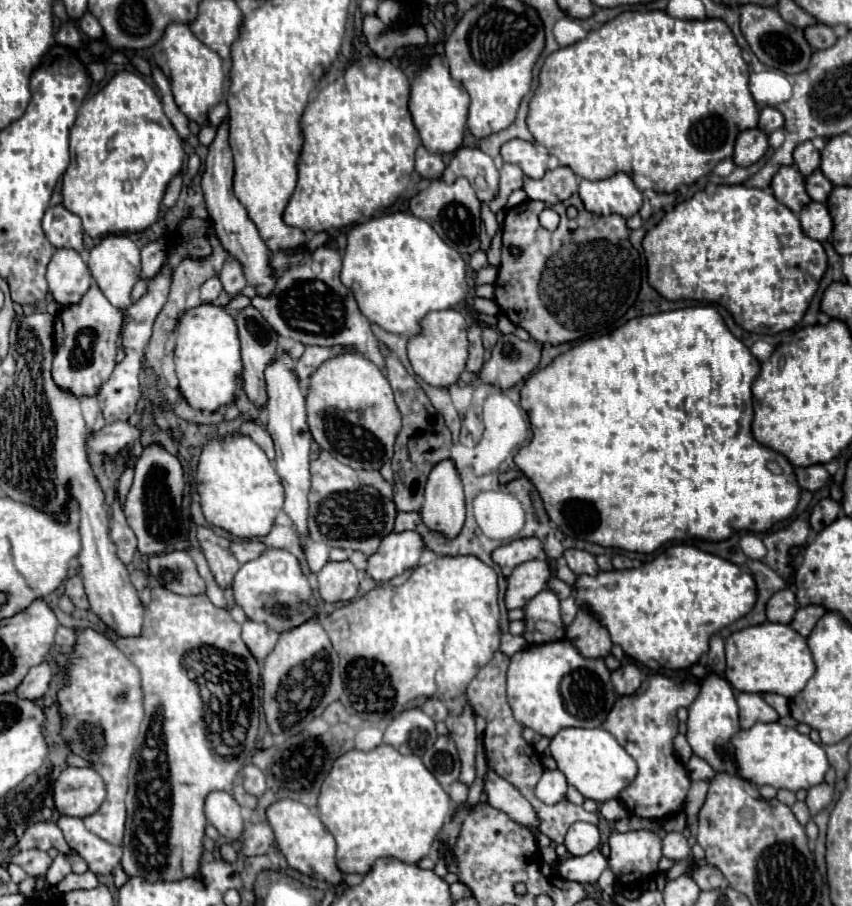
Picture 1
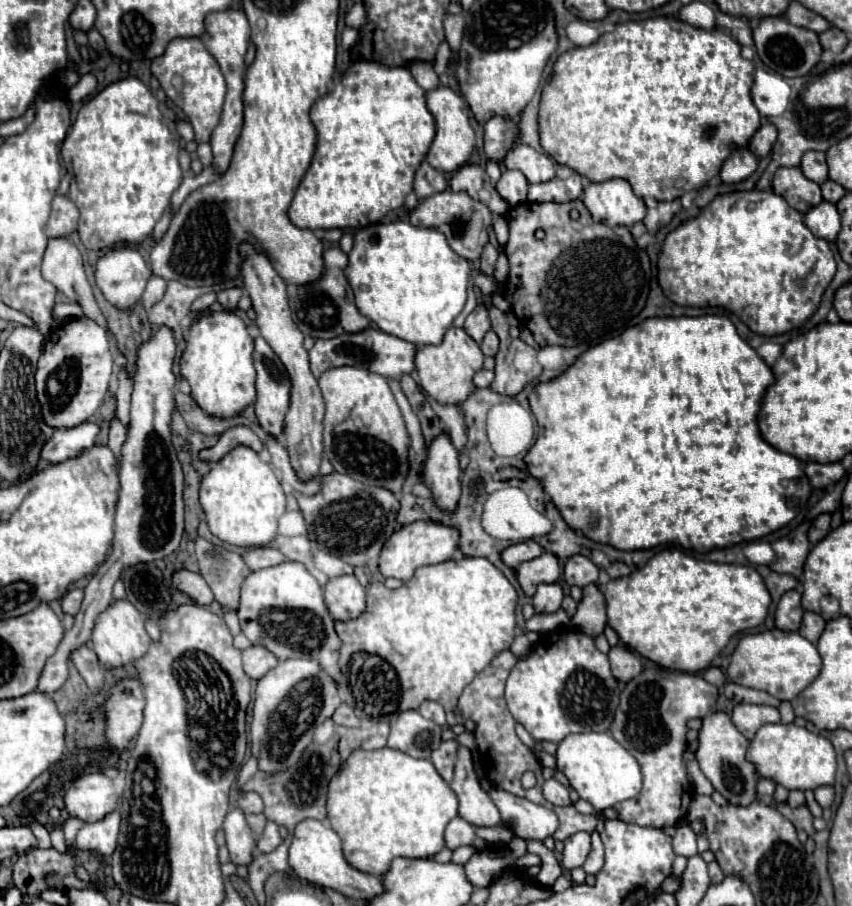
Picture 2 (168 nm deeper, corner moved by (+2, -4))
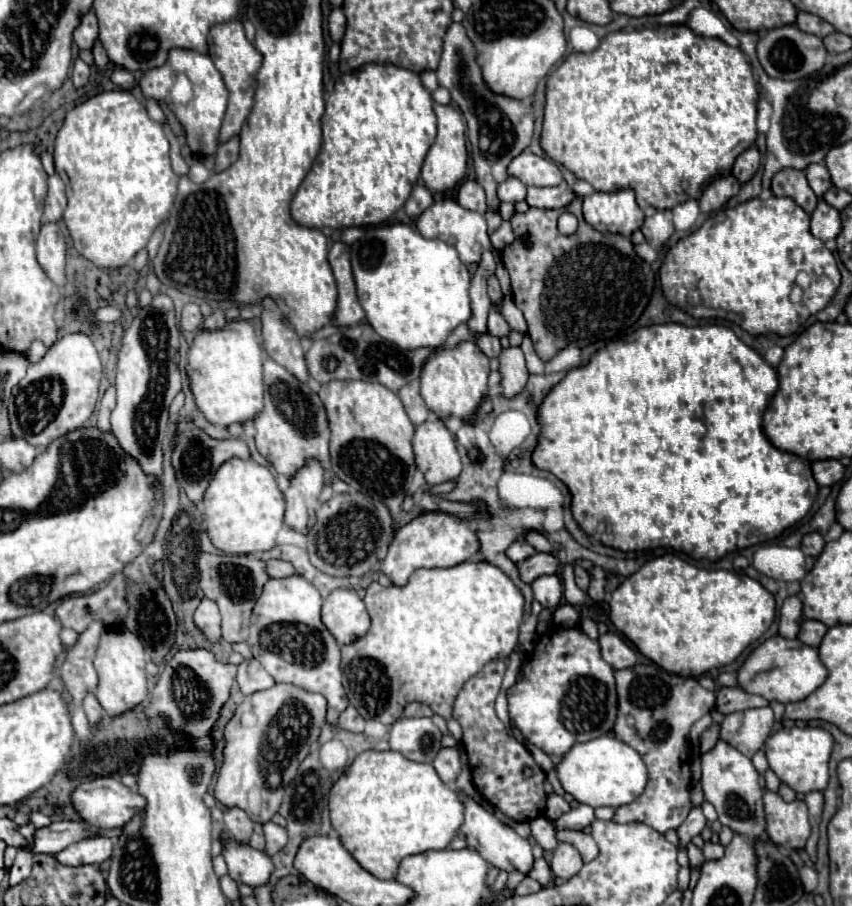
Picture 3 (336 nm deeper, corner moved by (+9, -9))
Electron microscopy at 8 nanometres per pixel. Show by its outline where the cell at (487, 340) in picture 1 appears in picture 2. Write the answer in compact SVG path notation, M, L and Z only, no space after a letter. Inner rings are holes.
M488 331L480 343L484 355L496 355L498 353L498 335L494 331Z

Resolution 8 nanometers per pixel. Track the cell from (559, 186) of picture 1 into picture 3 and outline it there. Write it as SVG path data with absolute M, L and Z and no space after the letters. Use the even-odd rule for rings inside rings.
M567 184L549 186L549 188L529 186L525 202L535 208L565 208L569 206L569 202L573 202L573 198L575 192Z

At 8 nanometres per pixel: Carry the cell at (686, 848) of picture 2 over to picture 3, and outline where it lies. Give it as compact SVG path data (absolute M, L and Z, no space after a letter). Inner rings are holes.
M697 806L697 808L693 808L691 812L689 812L689 816L685 818L685 822L677 828L677 836L679 836L679 846L687 846L689 842L691 842L691 838L693 836L697 836L697 834L701 834L701 830L707 826L707 820L705 820L705 816L703 816L703 812L701 812L701 806Z

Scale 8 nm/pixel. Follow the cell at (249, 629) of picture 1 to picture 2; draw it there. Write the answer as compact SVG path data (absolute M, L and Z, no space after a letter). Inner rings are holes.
M248 647L246 651L242 651L242 659L244 659L244 673L258 681L262 679L270 669L274 669L278 665L276 657L272 657L272 653L268 653L268 649L264 647Z

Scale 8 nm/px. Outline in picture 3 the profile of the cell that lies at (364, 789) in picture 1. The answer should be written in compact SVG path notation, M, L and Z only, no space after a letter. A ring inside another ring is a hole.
M393 750L361 752L329 792L329 814L341 844L363 870L391 880L405 856L445 850L463 824L459 794L443 784L431 764L409 762Z

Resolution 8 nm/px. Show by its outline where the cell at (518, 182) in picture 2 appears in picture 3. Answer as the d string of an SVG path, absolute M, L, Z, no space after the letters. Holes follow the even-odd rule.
M507 178L505 182L501 182L501 186L497 188L497 196L501 202L521 202L525 200L525 190L527 186L523 182L519 182L517 178Z

